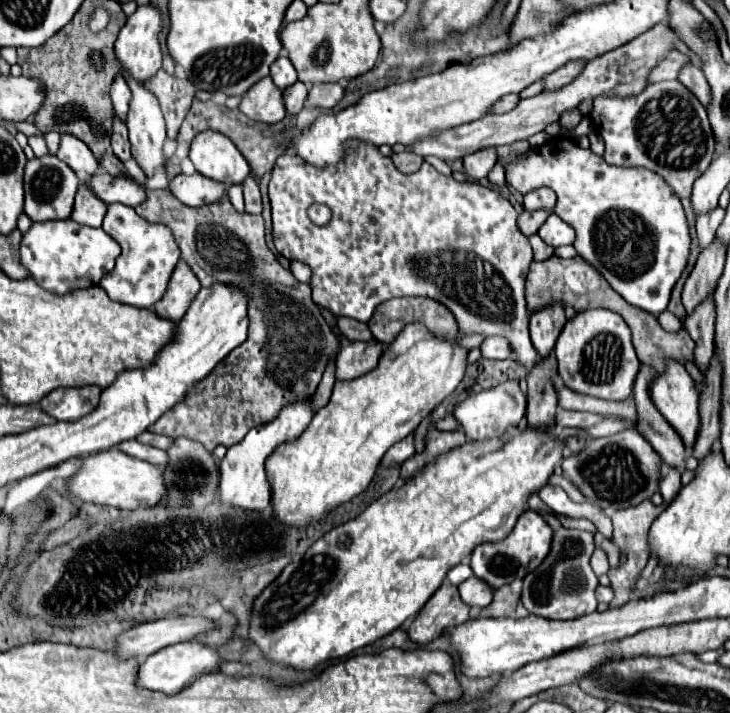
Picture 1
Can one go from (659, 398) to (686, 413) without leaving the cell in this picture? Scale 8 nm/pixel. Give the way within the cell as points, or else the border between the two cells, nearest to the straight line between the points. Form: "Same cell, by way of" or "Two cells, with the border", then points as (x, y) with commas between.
Same cell, by way of (670, 411)

